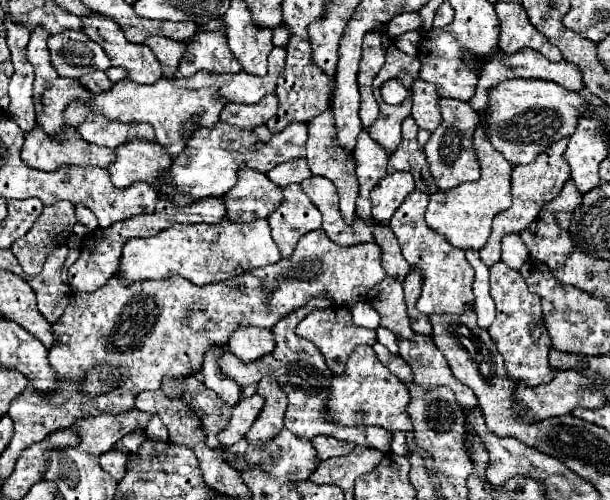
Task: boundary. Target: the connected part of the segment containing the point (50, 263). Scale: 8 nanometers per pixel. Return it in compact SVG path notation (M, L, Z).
M65 244L59 250L53 250L47 256L39 276L23 276L37 296L39 312L51 324L55 324L55 320L59 320L59 316L63 316L63 312L67 308L69 294L71 294L71 290L63 284L61 278L61 271L67 258L67 250L69 248Z

